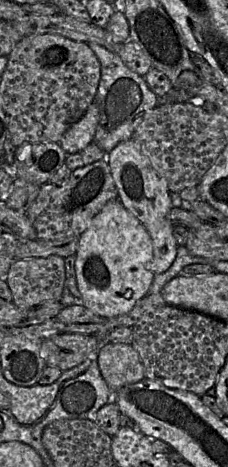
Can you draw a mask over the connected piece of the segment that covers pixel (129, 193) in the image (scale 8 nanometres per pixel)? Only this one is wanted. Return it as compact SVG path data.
M134 139L113 149L105 151L105 160L109 166L116 200L146 228L153 244L153 260L151 270L155 275L166 272L175 260L178 244L173 235L173 225L168 214L173 207L170 192L156 171L146 162Z

